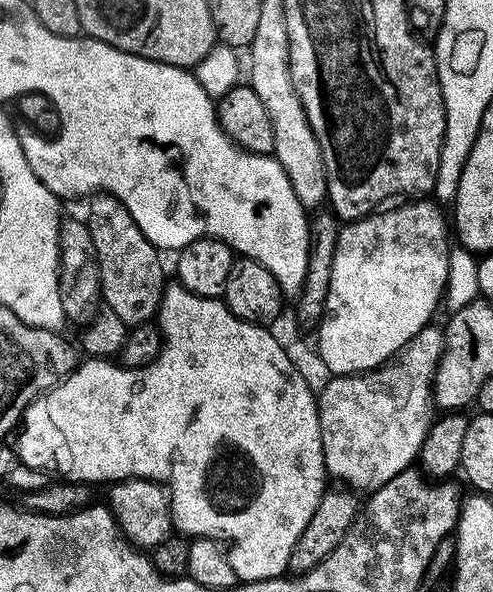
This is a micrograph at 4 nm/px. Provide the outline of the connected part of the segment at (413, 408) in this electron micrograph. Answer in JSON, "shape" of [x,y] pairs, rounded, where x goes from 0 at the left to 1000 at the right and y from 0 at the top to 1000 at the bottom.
{"shape":[[[872,549],[860,552],[828,586],[779,620],[728,633],[686,633],[665,642],[669,647],[643,667],[643,694],[651,699],[659,792],[673,807],[677,802],[680,807],[694,809],[700,814],[694,818],[716,826],[763,826],[793,813],[793,806],[840,787],[842,777],[852,770],[860,742],[882,709],[878,639],[903,588],[901,557],[892,551]]]}

